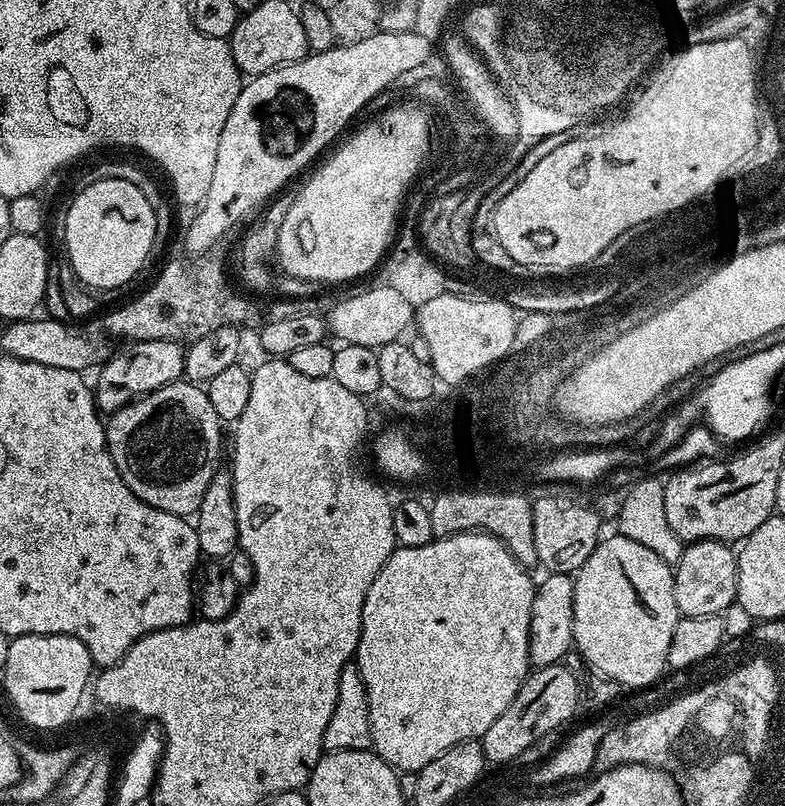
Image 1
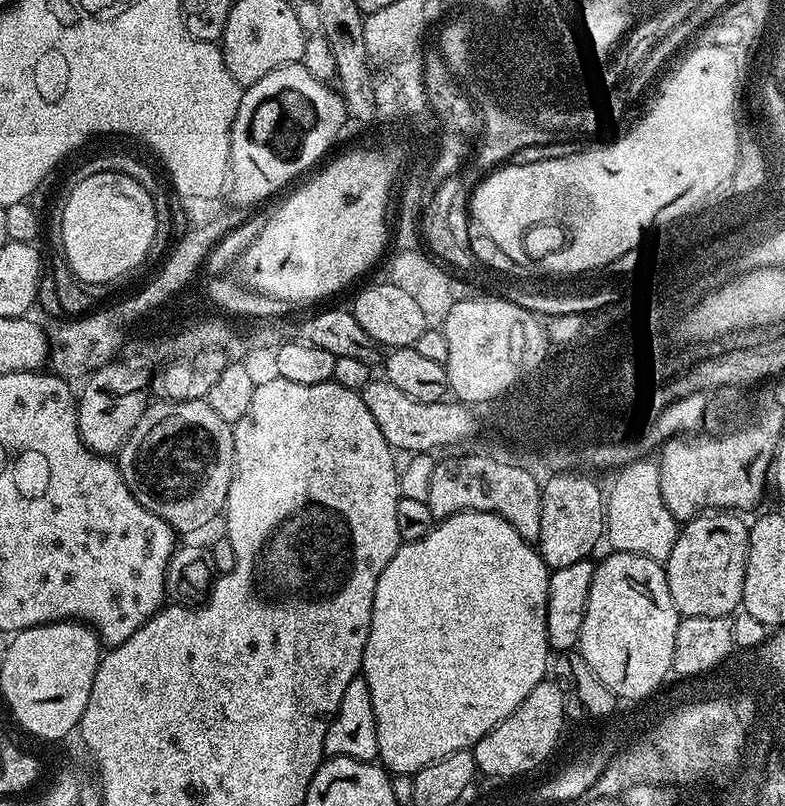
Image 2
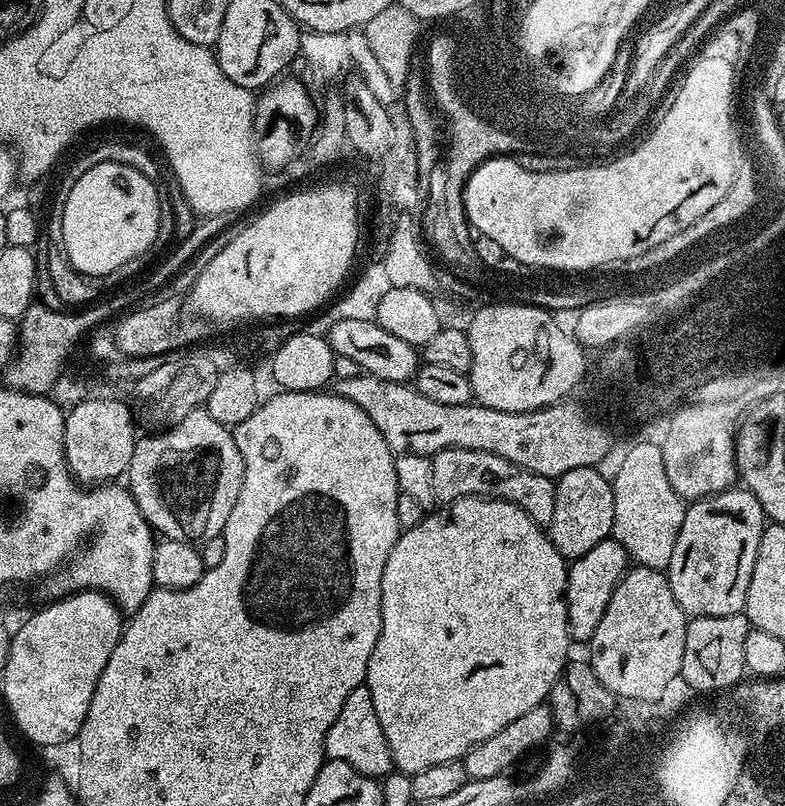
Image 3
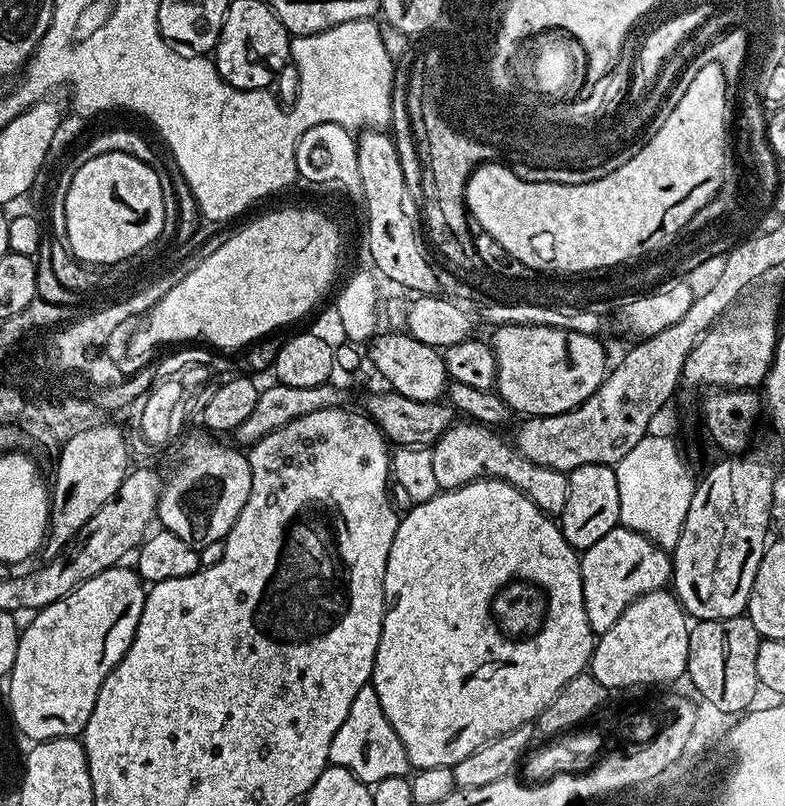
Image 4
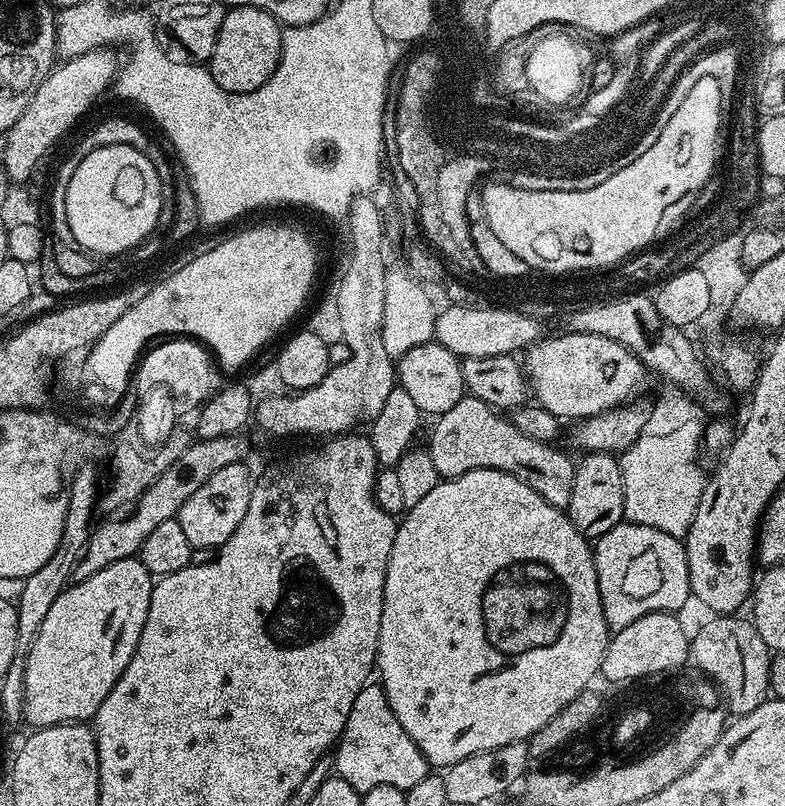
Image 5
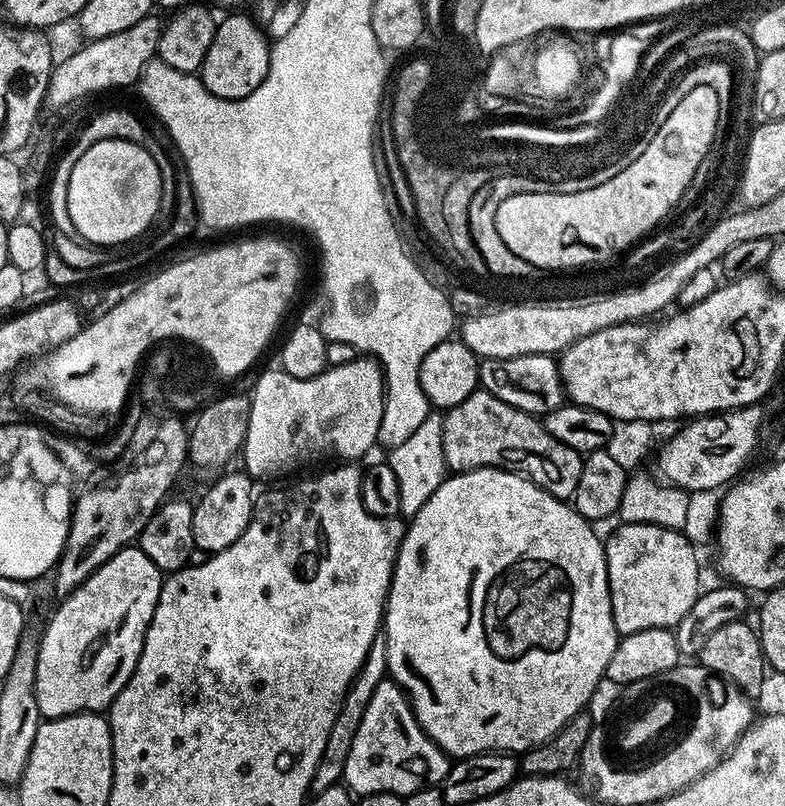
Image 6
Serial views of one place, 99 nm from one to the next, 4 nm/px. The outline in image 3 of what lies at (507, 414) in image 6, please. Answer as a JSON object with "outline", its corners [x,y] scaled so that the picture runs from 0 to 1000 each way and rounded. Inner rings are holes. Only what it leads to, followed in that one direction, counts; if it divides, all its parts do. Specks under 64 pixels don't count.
{"outline":[[[569,556],[554,561],[548,569],[548,607],[553,620],[562,627],[573,625],[591,615],[615,615],[624,620],[643,620],[660,628],[689,653],[697,653],[706,640],[708,596],[704,592],[671,586],[668,581],[655,578],[655,573],[645,573],[645,568],[634,568],[634,563],[624,563],[619,558]]]}

